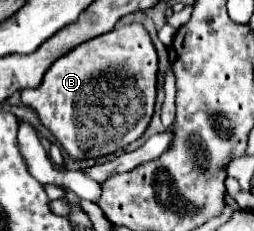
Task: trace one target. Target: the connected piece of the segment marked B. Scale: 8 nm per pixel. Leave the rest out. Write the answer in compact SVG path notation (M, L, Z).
M141 23L117 27L59 57L41 87L23 89L23 105L37 111L69 157L97 159L133 143L147 129L155 105L157 53Z

